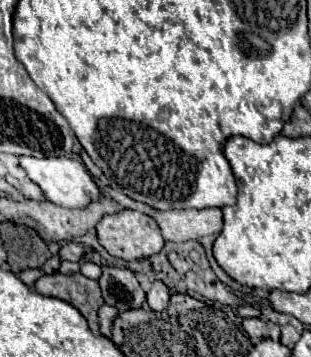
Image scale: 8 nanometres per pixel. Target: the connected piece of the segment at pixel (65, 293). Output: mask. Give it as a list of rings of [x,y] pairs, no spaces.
[[[46,274],[40,280],[36,280],[34,284],[36,292],[42,296],[52,296],[52,298],[60,298],[68,304],[72,304],[74,308],[80,310],[80,314],[88,320],[90,330],[94,334],[100,334],[98,330],[98,310],[104,304],[100,286],[96,280],[90,280],[86,276],[78,274]]]

